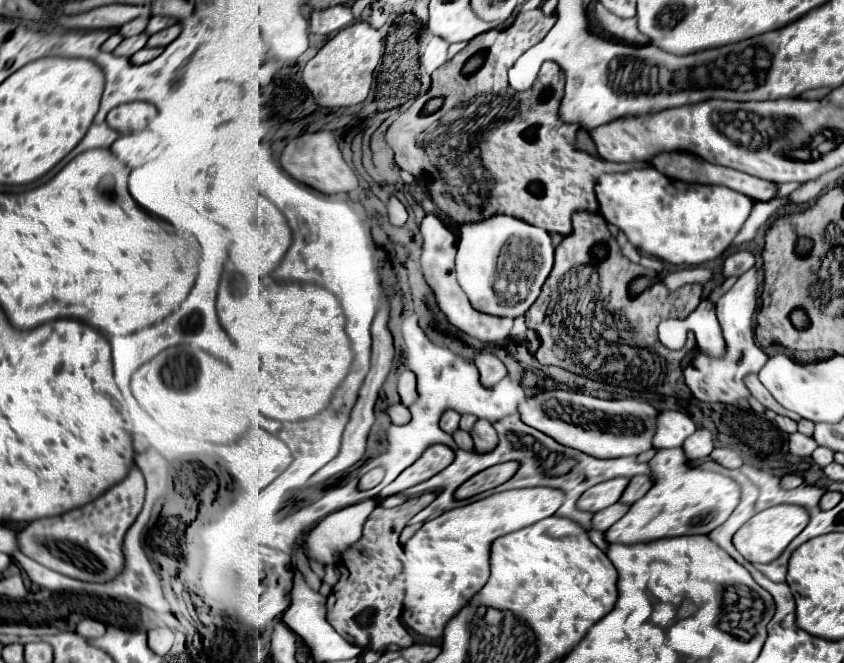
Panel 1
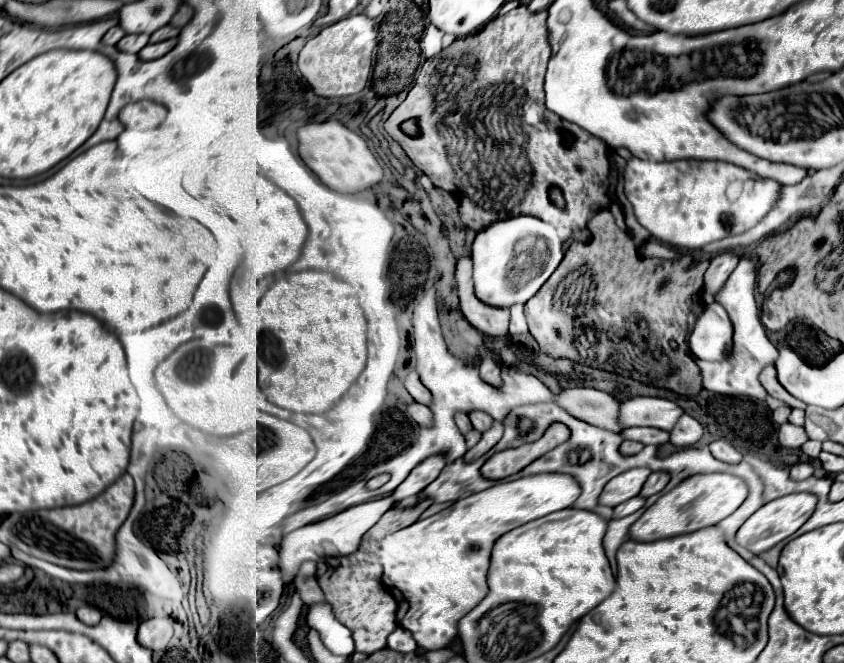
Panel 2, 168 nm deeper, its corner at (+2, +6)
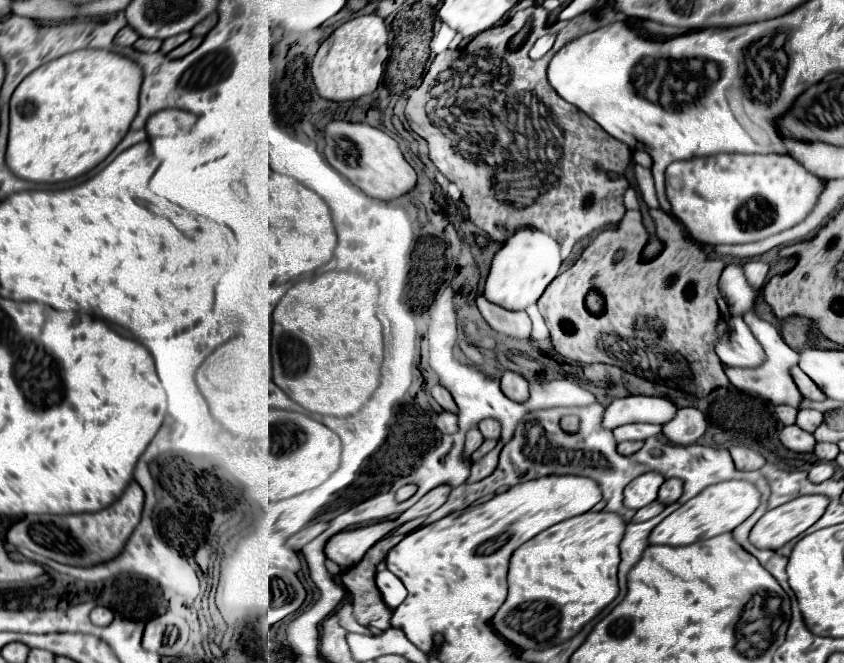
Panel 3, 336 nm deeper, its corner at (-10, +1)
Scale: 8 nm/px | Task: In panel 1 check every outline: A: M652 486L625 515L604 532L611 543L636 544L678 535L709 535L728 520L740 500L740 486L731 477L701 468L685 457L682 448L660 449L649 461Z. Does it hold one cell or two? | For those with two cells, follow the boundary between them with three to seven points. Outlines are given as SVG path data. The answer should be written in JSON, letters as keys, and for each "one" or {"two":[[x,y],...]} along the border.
{"A":"one"}

